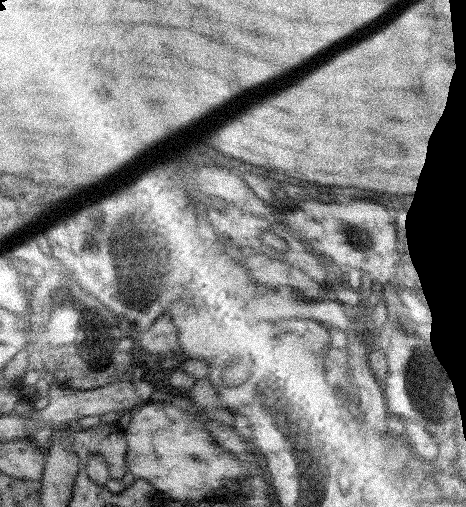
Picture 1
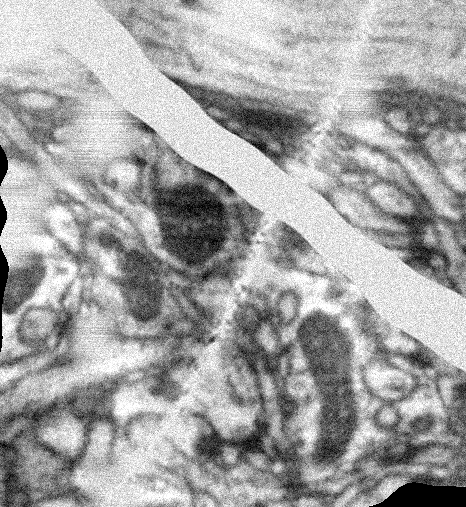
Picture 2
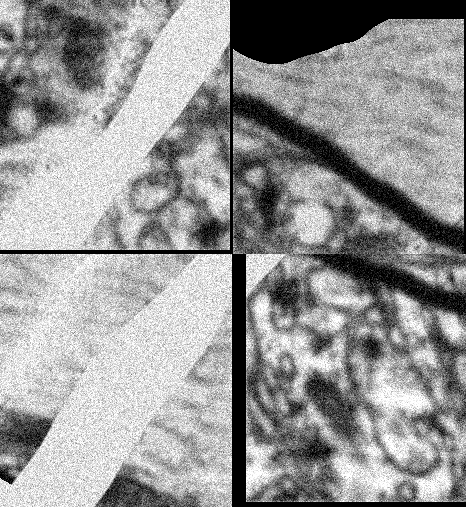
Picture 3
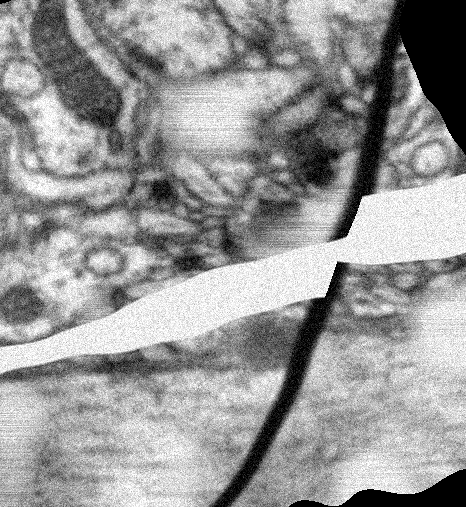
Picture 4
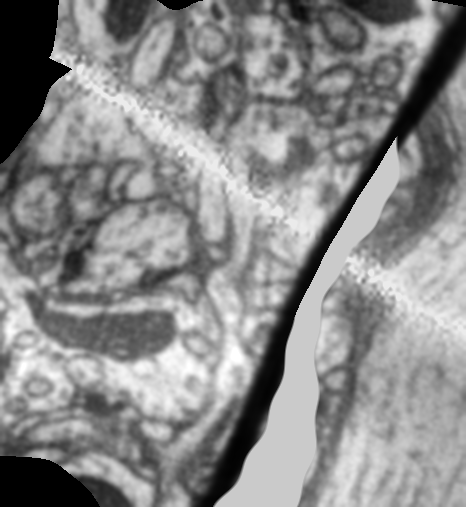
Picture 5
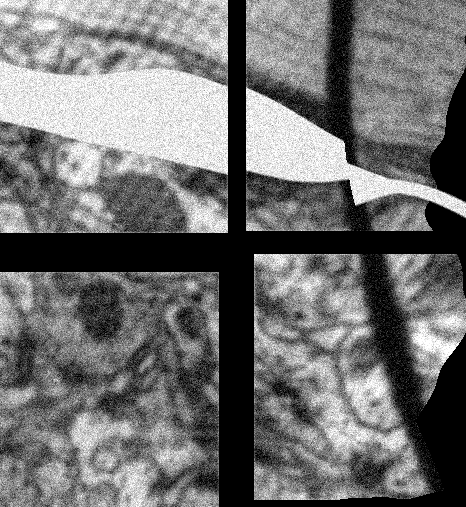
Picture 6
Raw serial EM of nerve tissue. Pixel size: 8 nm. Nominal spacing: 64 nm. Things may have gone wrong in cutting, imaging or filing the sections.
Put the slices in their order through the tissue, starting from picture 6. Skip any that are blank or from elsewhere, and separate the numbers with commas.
6, 3, 2, 1, 4, 5

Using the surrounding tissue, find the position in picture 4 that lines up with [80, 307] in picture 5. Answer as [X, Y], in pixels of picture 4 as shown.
[78, 27]

